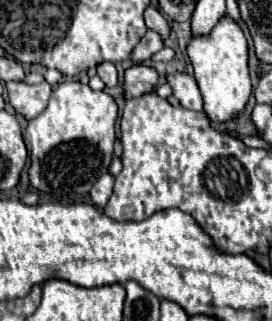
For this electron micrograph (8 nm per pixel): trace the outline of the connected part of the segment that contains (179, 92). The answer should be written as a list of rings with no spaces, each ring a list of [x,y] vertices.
[[[170,74],[168,84],[174,90],[174,96],[180,100],[180,104],[188,110],[202,112],[202,94],[198,92],[198,84],[194,76],[190,74]]]

